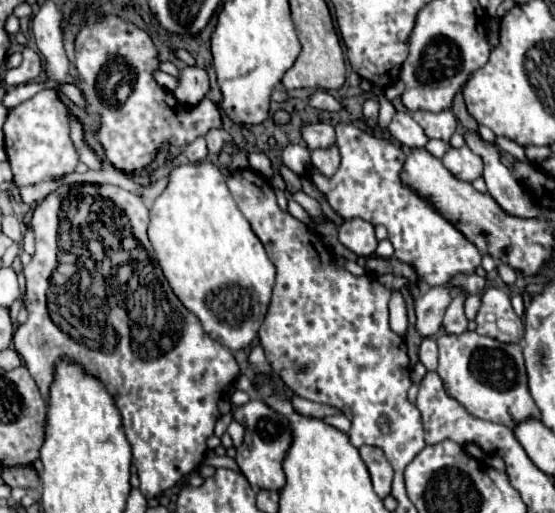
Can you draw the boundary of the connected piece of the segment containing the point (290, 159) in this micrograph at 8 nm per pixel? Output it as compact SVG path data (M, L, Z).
M287 145L283 149L283 165L287 165L291 171L297 175L307 175L311 171L311 159L309 159L309 149L301 145Z

